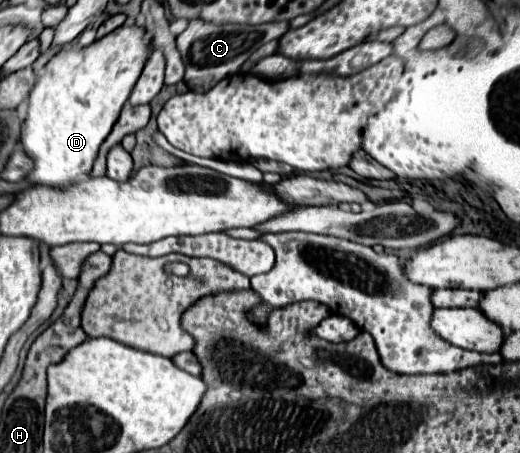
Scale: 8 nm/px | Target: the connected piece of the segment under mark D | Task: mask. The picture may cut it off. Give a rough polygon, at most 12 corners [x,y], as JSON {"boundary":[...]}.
{"boundary":[[142,25],[60,49],[20,137],[32,183],[88,175],[150,53]]}

